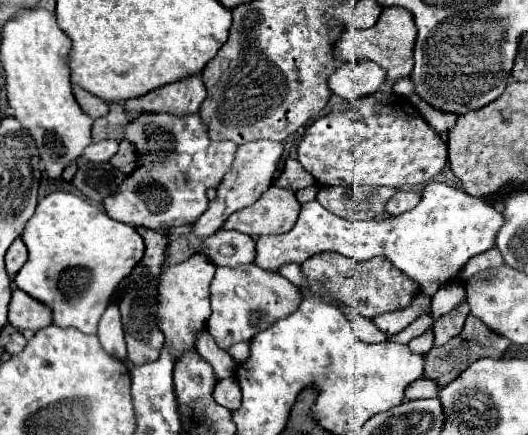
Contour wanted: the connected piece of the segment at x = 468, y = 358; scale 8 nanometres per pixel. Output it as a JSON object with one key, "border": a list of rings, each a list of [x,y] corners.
{"border":[[[467,316],[465,328],[459,336],[455,336],[451,342],[447,342],[445,346],[433,346],[423,358],[425,358],[425,376],[437,380],[439,386],[447,386],[451,380],[455,380],[463,370],[467,370],[467,366],[471,366],[475,360],[479,358],[501,358],[503,352],[509,348],[511,340],[507,340],[505,336],[499,336],[495,332],[491,332],[491,328],[487,328],[479,318],[475,316]]]}

